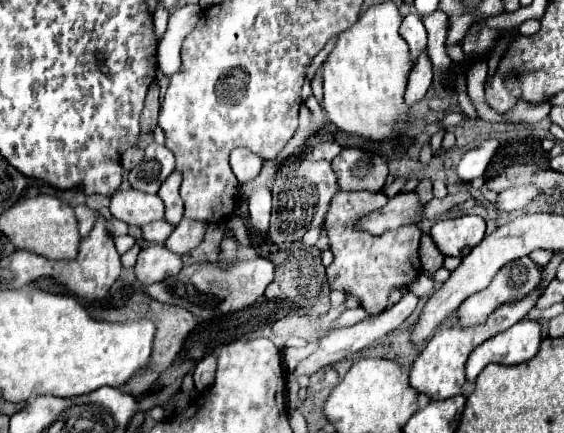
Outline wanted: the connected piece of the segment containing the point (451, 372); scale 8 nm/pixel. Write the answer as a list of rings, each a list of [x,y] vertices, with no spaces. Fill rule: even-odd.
[[[534,291],[532,295],[528,295],[526,299],[522,299],[520,303],[516,305],[502,305],[498,307],[484,323],[480,325],[474,325],[474,327],[440,327],[434,337],[430,337],[426,341],[426,347],[420,351],[420,355],[416,357],[412,369],[410,369],[410,387],[416,389],[418,393],[424,393],[428,395],[430,399],[448,399],[448,397],[454,397],[462,391],[462,385],[466,383],[466,377],[464,377],[464,365],[466,365],[466,359],[468,355],[480,345],[484,343],[486,339],[510,329],[514,323],[518,323],[520,319],[524,319],[524,315],[534,307],[536,299],[540,297],[538,291]]]

